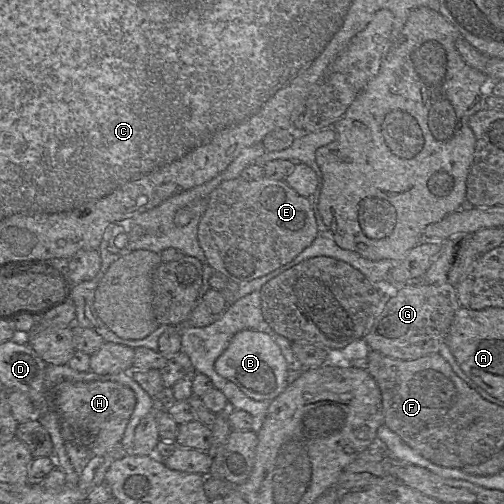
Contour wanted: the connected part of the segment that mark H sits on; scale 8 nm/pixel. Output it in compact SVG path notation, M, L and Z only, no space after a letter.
M62 381L51 392L51 408L58 415L60 432L70 462L78 475L77 487L91 490L105 481L105 474L110 465L120 456L120 442L136 405L133 390L114 381Z

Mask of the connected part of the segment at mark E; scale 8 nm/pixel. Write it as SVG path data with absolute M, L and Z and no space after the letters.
M241 177L226 180L214 189L209 197L206 210L198 224L198 242L206 262L215 272L237 283L247 282L264 276L291 262L318 236L316 219L307 197L300 196L285 180L262 177L244 180Z

